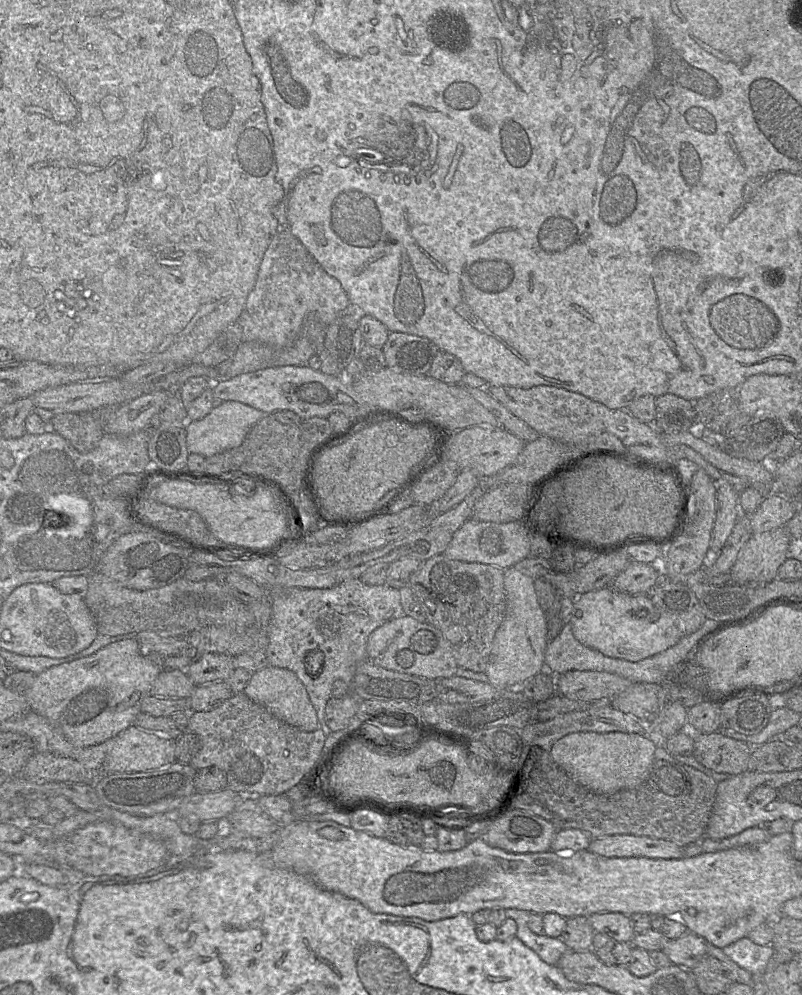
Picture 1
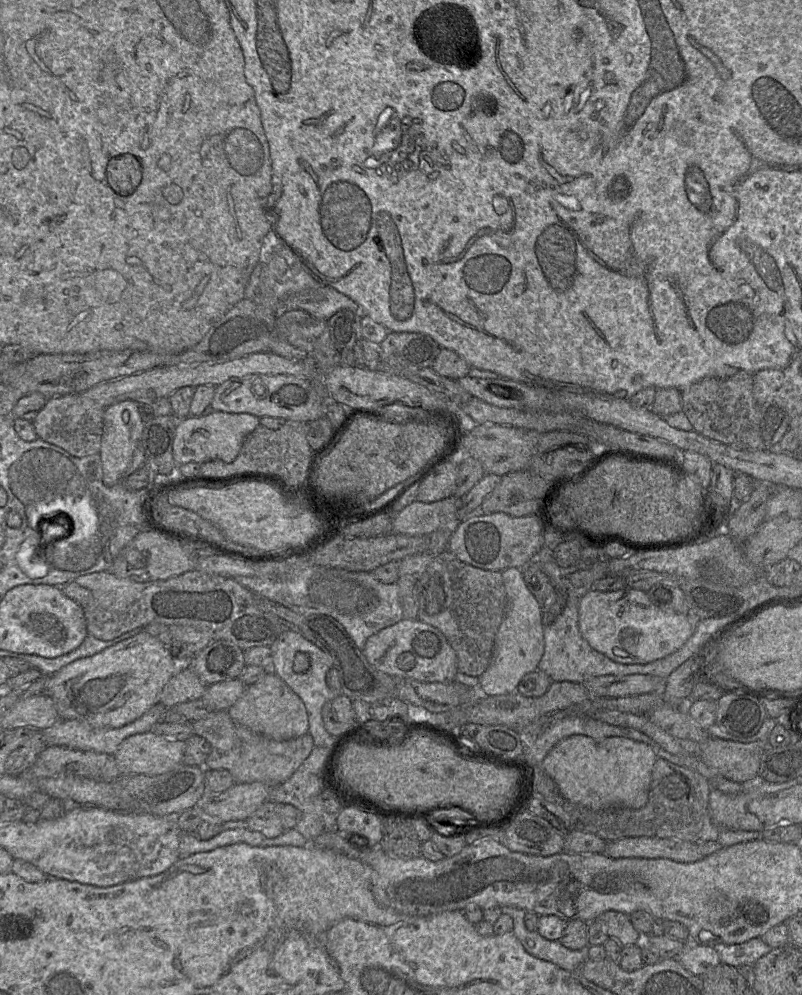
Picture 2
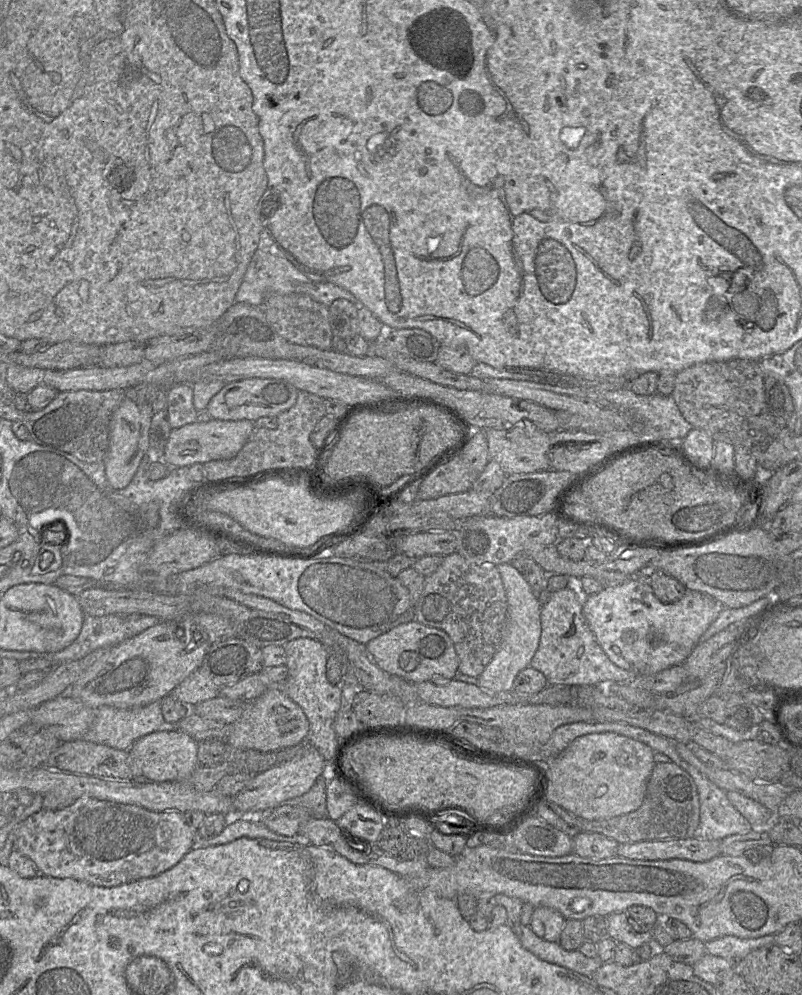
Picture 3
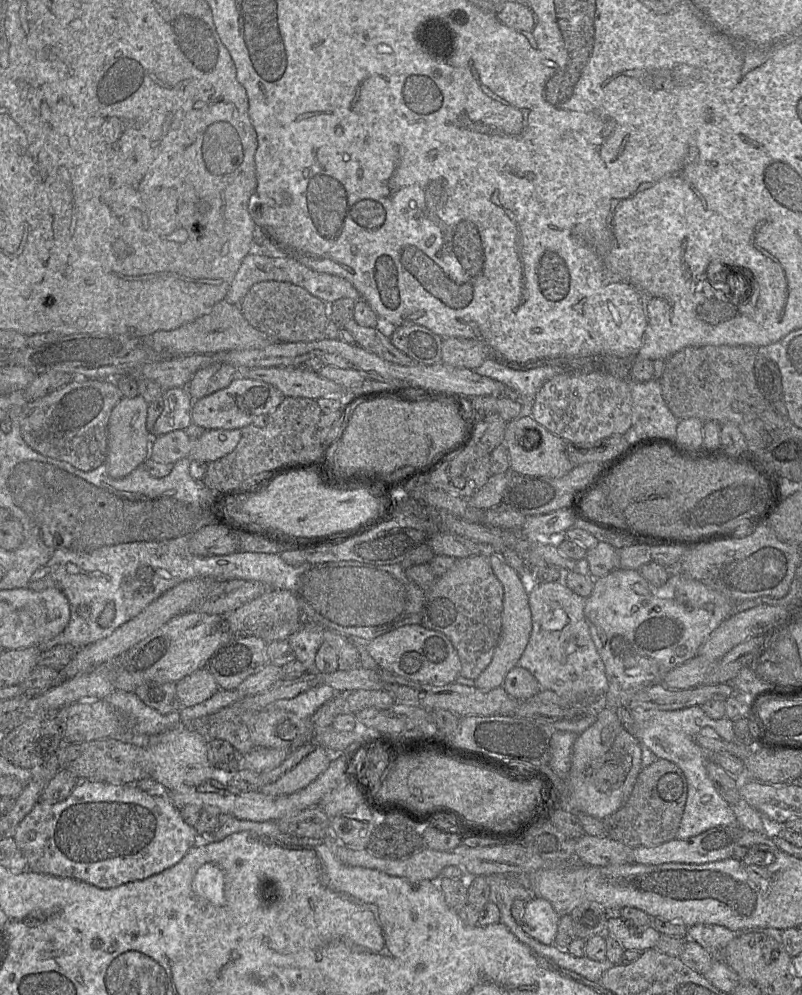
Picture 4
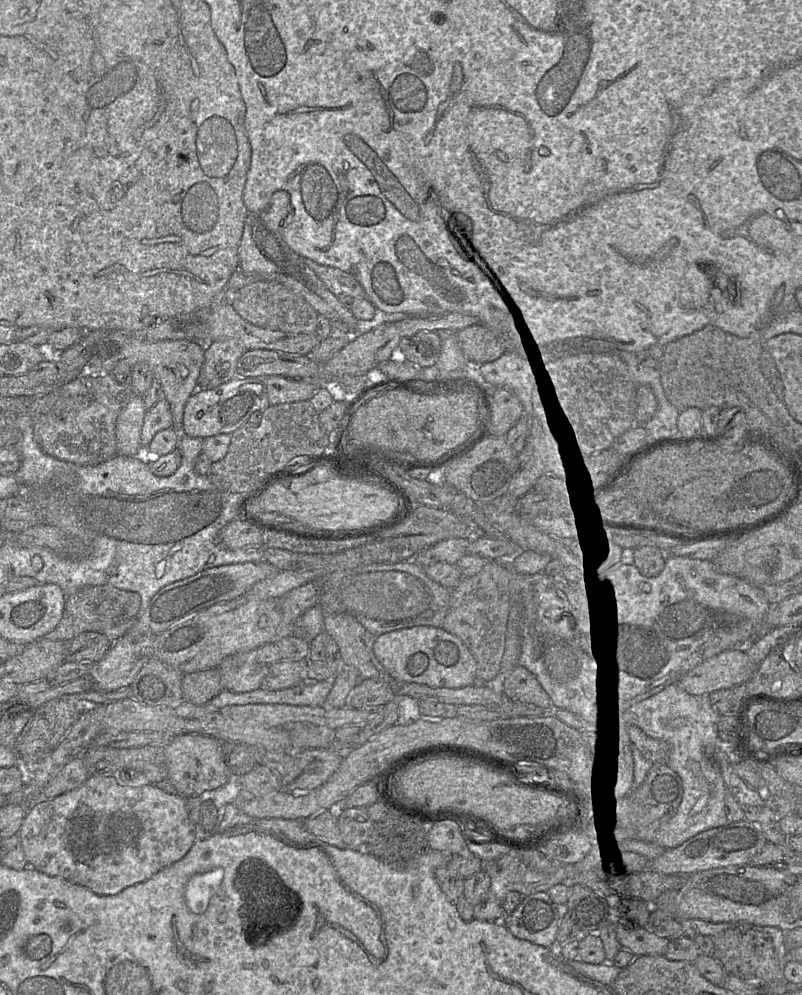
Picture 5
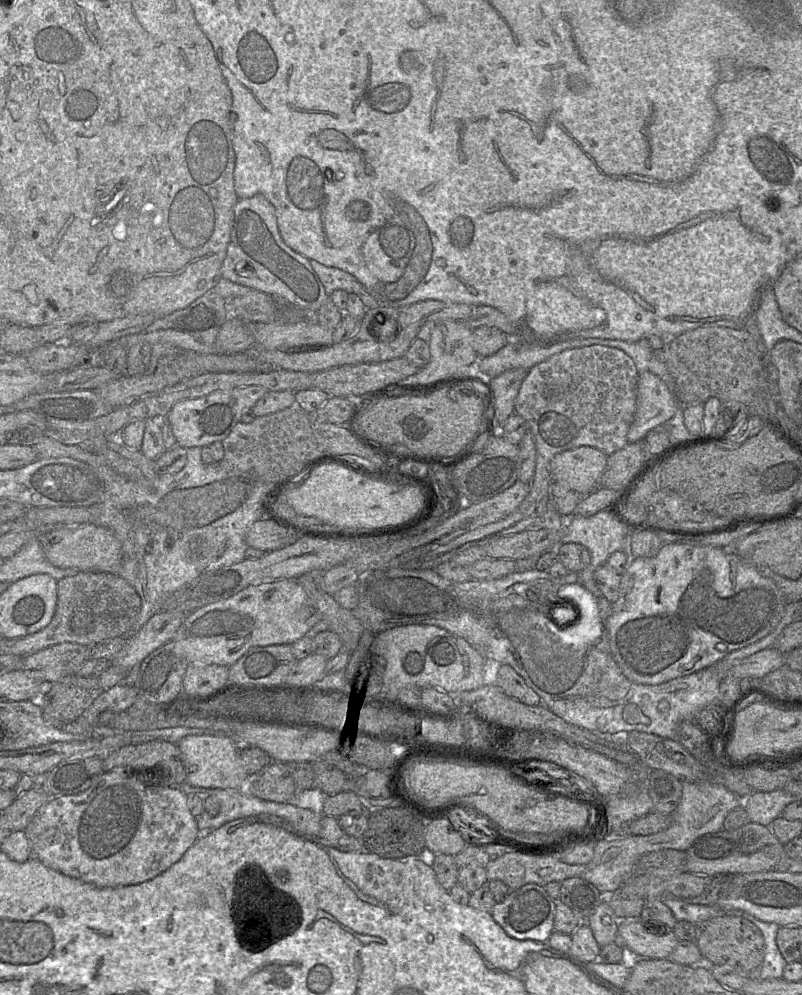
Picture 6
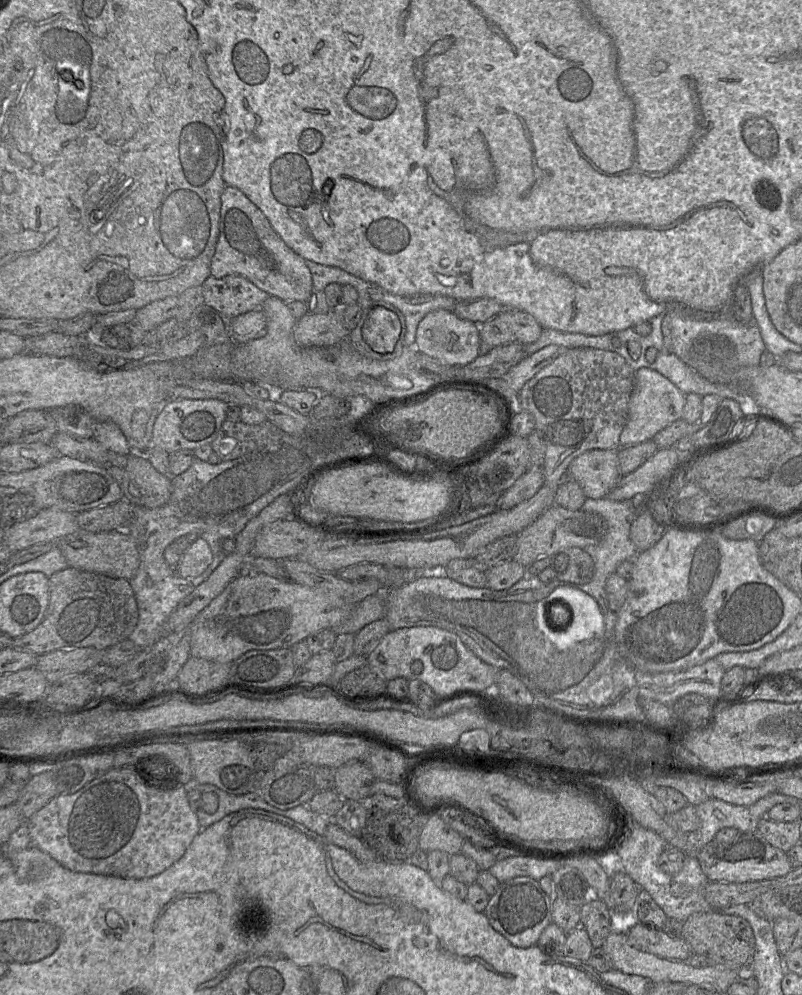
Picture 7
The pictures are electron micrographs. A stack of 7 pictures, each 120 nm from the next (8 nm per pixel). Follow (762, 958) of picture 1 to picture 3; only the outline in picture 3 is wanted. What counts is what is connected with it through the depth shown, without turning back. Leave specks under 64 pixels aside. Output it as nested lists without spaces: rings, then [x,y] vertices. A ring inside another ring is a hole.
[[[727,935],[704,943],[708,954],[722,957],[724,959],[743,959],[753,950],[773,944],[775,944],[774,935],[766,935],[750,939]]]

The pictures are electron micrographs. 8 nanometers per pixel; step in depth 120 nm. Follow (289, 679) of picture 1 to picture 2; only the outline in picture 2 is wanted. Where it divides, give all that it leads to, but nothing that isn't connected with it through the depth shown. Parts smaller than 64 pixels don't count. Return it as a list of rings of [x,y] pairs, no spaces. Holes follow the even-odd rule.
[[[273,671],[246,687],[242,696],[228,709],[234,722],[265,737],[284,741],[308,733],[308,713],[302,699]]]

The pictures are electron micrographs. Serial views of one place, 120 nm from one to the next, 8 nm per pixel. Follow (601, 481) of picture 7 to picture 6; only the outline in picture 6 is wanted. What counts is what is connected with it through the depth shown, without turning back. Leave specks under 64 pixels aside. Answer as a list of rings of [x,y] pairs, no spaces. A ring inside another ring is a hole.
[[[581,446],[558,453],[551,461],[553,481],[568,486],[581,496],[599,487],[607,455],[595,447]]]

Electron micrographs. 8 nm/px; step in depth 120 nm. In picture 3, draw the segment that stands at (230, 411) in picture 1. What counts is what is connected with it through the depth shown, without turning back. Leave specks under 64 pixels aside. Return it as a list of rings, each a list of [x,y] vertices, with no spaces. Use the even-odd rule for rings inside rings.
[[[210,419],[208,422],[194,422],[172,429],[162,454],[162,460],[168,466],[190,467],[195,463],[205,464],[213,460],[234,458],[248,440],[255,428],[250,420],[224,421]]]

